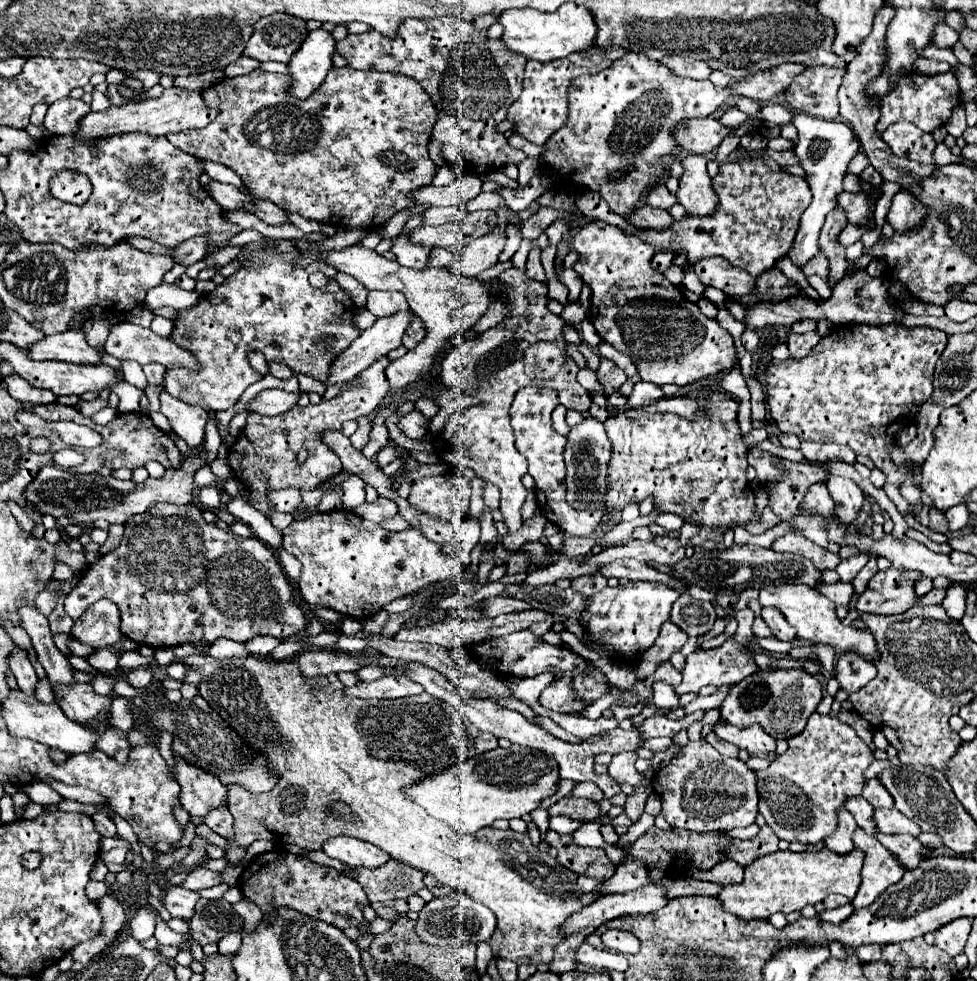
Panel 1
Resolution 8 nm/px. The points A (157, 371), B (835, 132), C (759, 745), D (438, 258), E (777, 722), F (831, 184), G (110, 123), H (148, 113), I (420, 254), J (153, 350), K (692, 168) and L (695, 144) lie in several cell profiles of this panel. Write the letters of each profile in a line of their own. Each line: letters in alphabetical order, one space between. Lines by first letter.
A
B F
C
D
E
G H
I
J
K
L

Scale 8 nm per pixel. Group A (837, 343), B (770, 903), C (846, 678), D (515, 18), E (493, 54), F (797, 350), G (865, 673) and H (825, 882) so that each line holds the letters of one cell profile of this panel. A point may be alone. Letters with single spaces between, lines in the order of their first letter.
A
B H
C G
D
E
F

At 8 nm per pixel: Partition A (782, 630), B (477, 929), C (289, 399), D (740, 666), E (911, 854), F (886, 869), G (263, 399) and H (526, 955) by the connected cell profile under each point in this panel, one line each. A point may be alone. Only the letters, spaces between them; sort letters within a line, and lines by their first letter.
A
B
C G
D
E
F
H

